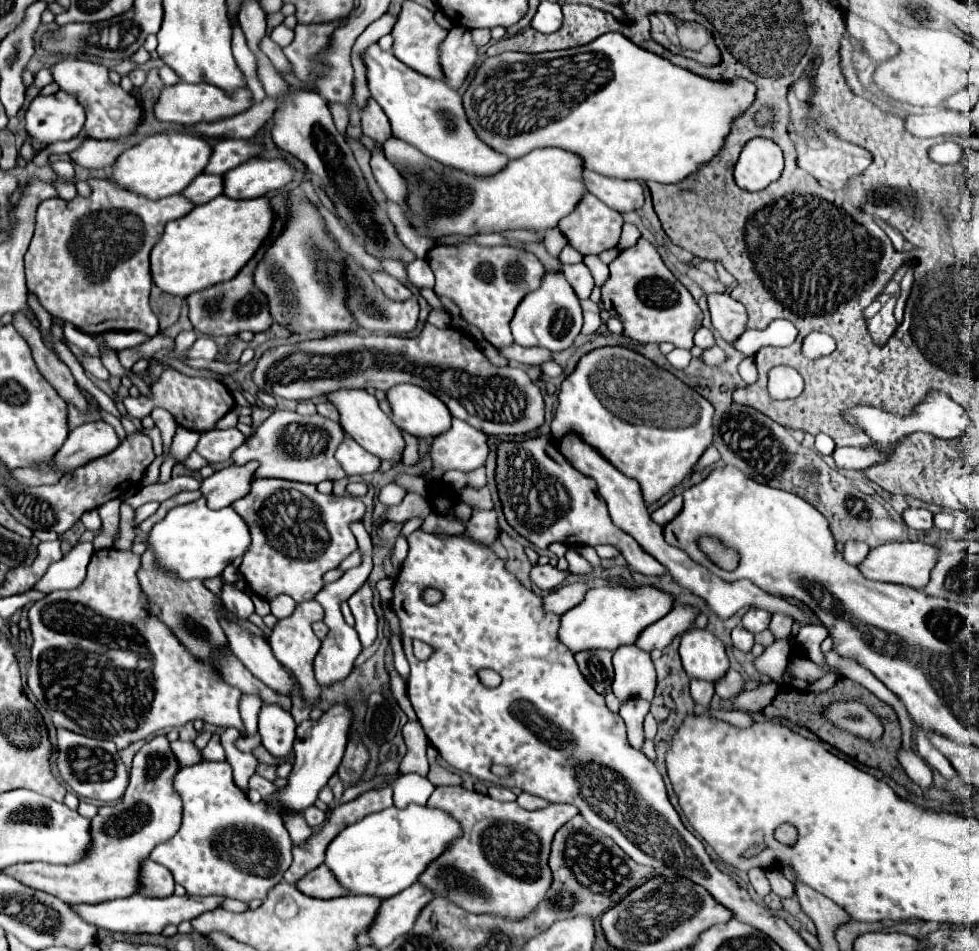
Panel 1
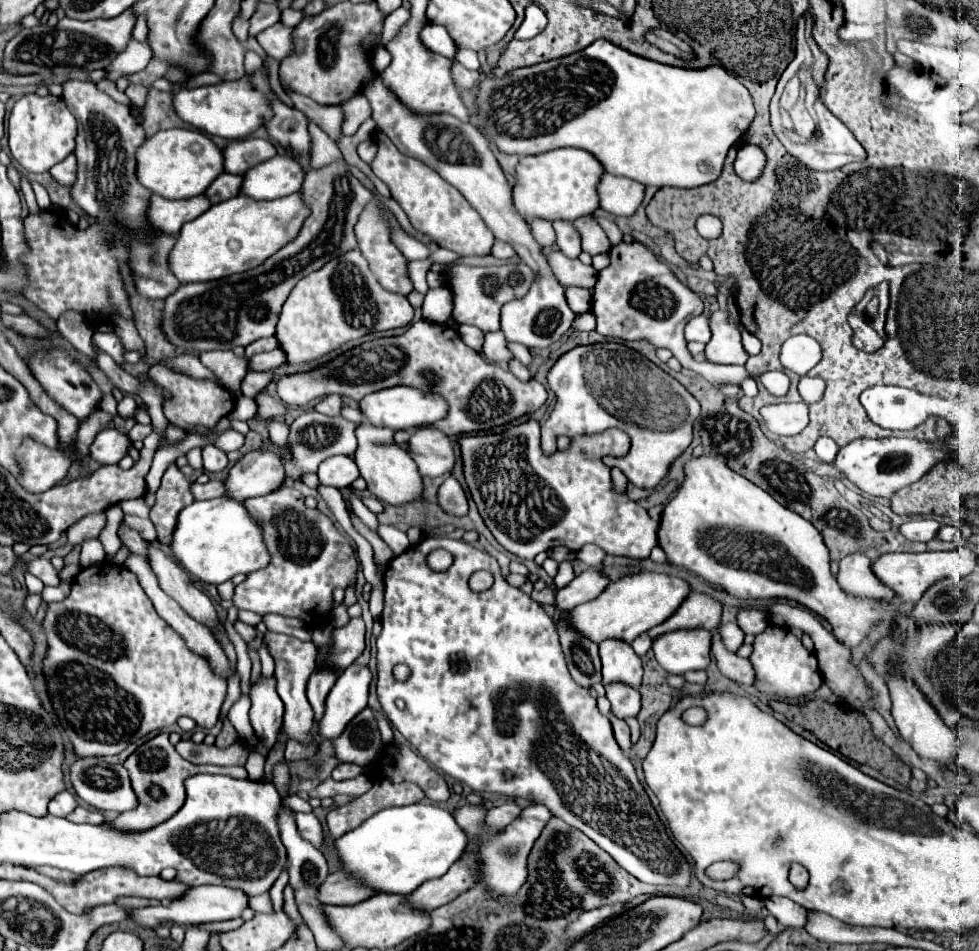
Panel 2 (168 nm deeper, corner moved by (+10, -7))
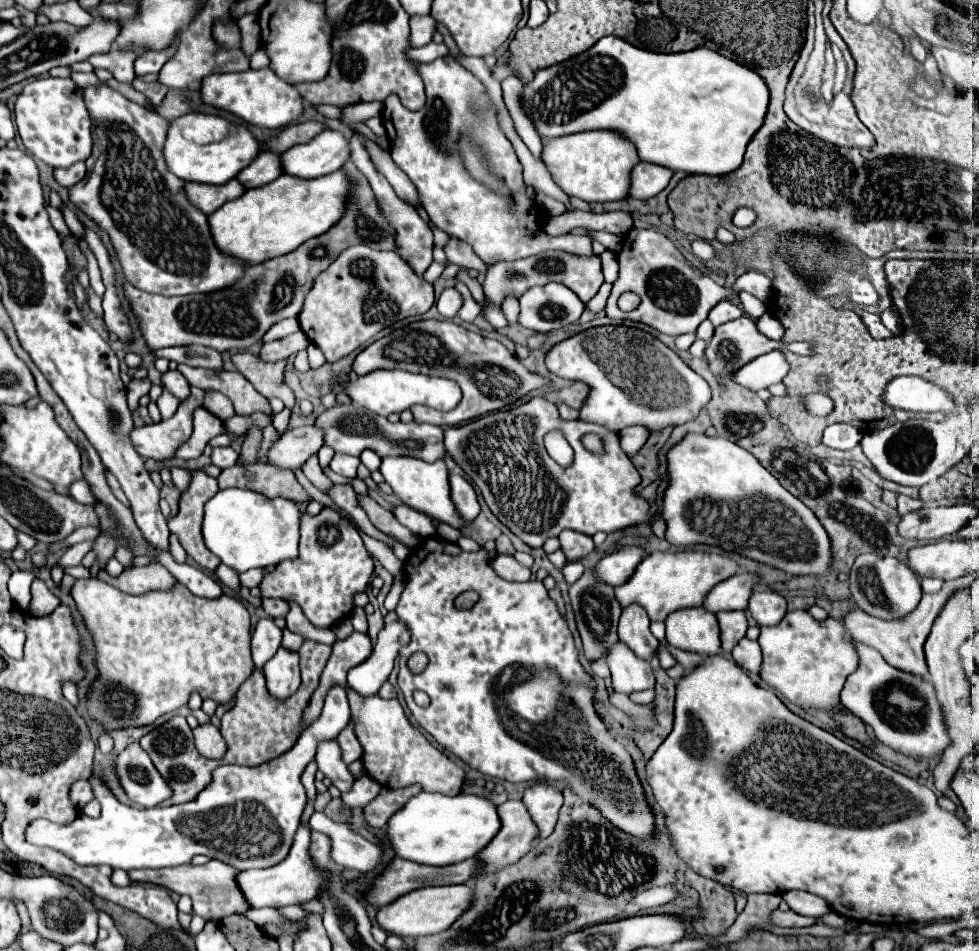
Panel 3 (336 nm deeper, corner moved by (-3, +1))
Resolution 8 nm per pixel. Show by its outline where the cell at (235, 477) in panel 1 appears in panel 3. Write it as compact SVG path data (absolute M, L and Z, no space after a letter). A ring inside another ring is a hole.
M315 424L287 430L269 450L269 464L287 470L301 468L301 464L323 446L323 436L325 432Z

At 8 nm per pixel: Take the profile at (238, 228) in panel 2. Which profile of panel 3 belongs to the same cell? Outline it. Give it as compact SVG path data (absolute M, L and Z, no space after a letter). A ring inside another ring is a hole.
M343 170L313 180L283 174L271 184L251 188L241 198L225 202L215 210L209 216L213 240L225 254L247 264L259 264L263 260L283 256L299 248L305 240L327 232L345 214L349 188L349 176Z

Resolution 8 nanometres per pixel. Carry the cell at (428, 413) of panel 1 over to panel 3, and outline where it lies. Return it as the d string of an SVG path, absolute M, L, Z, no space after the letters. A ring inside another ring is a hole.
M377 368L365 376L357 376L355 380L343 382L343 390L349 394L351 402L363 406L379 416L389 416L391 412L403 412L413 404L425 404L435 410L451 410L459 404L461 392L453 380L437 378L437 376L423 376L405 372L399 368Z

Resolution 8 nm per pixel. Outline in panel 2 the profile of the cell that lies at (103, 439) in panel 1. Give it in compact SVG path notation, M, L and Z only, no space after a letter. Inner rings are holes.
M100 430L90 444L90 458L100 464L116 464L120 462L128 452L128 436L118 430Z

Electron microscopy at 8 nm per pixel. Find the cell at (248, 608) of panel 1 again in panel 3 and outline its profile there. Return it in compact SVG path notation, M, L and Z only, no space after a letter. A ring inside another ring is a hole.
M261 618L251 636L251 652L255 666L263 668L263 664L275 656L279 646L281 646L281 630L275 626L271 618Z

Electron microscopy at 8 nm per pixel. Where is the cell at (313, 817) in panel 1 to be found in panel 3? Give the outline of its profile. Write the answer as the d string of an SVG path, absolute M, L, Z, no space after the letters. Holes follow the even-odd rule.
M313 812L309 826L331 836L331 858L339 866L371 872L381 864L381 850L375 844L363 840L363 836L349 832L351 828L347 824L333 822L323 812Z

